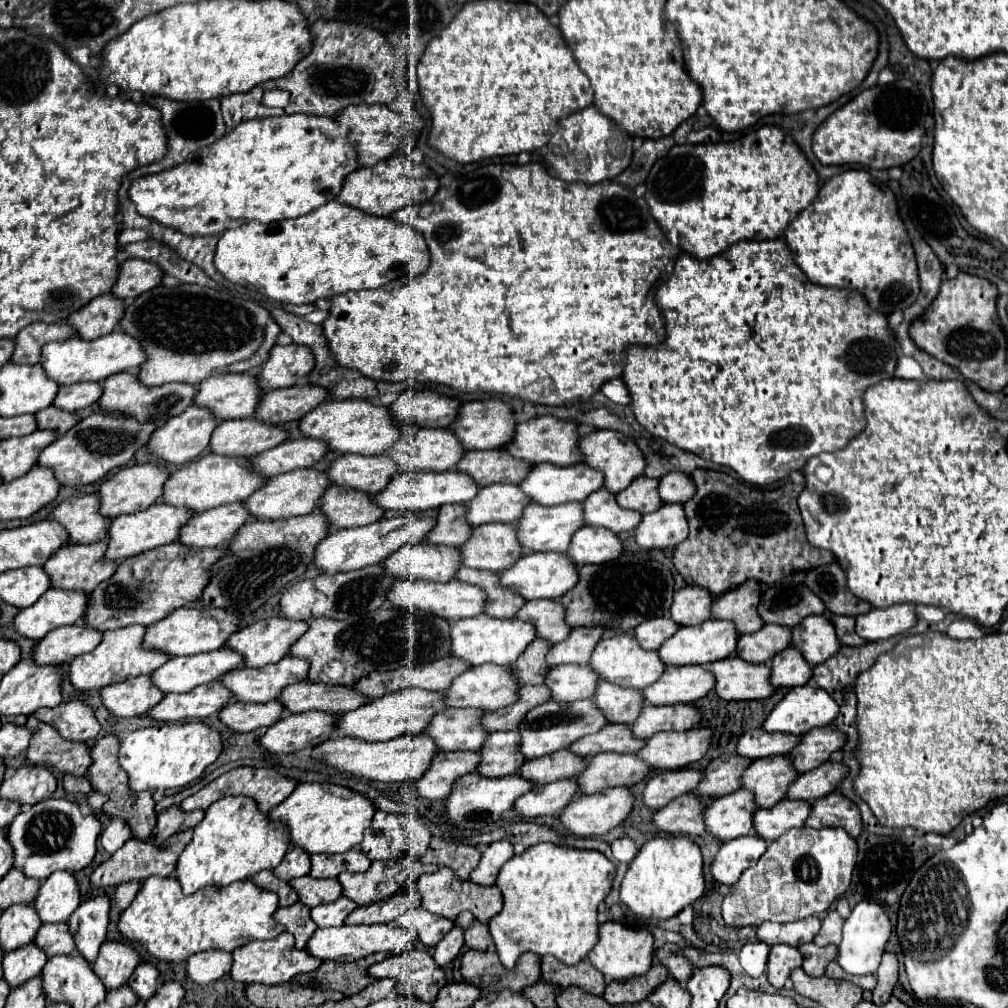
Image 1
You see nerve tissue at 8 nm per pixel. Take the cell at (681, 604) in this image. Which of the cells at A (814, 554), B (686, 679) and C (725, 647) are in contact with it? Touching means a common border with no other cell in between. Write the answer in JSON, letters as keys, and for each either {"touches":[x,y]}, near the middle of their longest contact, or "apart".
{"A":{"touches":[703,588]},"B":"apart","C":{"touches":[696,624]}}

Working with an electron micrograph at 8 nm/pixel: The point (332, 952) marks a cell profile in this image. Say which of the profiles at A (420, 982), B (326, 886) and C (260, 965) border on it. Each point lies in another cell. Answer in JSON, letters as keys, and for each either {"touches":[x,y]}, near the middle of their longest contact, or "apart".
{"A":{"touches":[399,953]},"B":"apart","C":{"touches":[313,954]}}

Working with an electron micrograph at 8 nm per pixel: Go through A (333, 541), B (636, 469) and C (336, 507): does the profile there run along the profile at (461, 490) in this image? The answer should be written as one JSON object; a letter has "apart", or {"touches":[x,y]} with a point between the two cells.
{"A":{"touches":[411,511]},"B":"apart","C":{"touches":[376,503]}}

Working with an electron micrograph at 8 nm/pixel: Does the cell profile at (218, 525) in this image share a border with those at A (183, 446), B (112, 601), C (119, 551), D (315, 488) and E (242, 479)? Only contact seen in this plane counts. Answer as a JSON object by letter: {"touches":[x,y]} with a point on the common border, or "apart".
{"A":"apart","B":{"touches":[200,547]},"C":{"touches":[183,526]},"D":{"touches":[248,510]},"E":{"touches":[218,506]}}

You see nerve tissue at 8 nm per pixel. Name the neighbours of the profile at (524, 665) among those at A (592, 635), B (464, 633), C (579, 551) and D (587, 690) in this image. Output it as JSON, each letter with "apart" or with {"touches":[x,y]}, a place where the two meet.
{"A":{"touches":[546,657]},"B":{"touches":[523,651]},"C":"apart","D":{"touches":[546,675]}}

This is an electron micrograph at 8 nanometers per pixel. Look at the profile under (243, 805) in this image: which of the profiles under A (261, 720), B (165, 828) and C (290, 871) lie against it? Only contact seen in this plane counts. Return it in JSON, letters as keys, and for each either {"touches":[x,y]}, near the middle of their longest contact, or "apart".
{"A":"apart","B":{"touches":[200,820]},"C":{"touches":[283,858]}}

